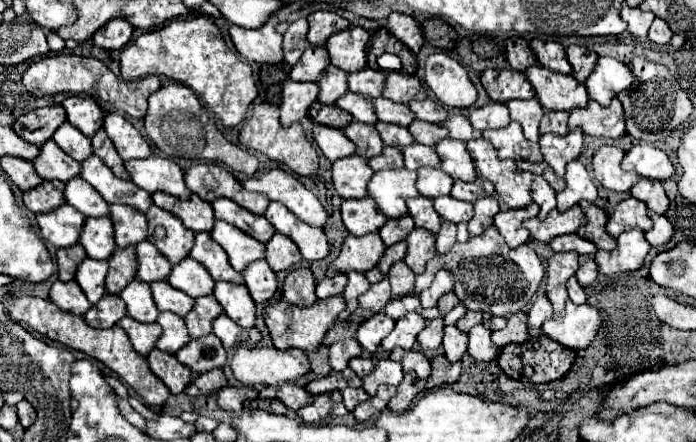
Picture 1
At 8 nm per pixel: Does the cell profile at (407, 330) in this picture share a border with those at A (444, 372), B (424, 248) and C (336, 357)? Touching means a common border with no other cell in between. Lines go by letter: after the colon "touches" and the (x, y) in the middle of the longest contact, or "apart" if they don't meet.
A: apart
B: apart
C: apart

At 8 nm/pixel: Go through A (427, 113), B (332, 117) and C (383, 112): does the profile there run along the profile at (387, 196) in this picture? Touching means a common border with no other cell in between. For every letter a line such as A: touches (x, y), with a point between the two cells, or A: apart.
A: apart
B: apart
C: apart

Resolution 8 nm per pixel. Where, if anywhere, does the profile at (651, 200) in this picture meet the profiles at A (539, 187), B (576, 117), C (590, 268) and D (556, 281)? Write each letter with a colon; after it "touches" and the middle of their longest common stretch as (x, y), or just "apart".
A: apart
B: apart
C: apart
D: apart

